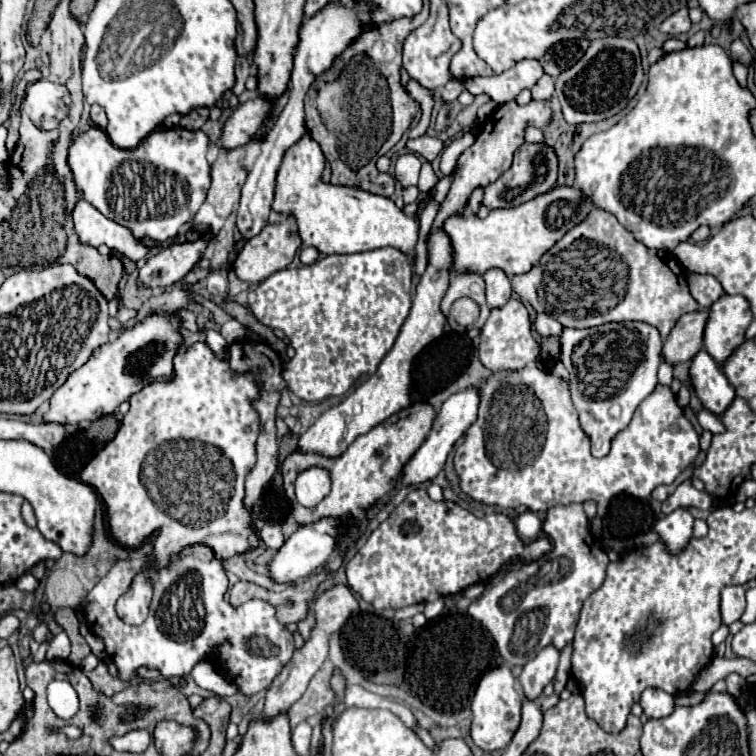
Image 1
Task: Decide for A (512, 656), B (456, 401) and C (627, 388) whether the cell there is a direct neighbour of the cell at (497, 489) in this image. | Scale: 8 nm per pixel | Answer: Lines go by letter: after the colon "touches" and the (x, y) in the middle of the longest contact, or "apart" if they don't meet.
A: touches (564, 504)
B: touches (478, 409)
C: touches (614, 436)

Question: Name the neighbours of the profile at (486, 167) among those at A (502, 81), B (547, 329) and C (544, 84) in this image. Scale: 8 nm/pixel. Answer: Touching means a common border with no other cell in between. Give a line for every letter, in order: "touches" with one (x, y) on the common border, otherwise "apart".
A: touches (507, 101)
B: apart
C: touches (541, 100)

